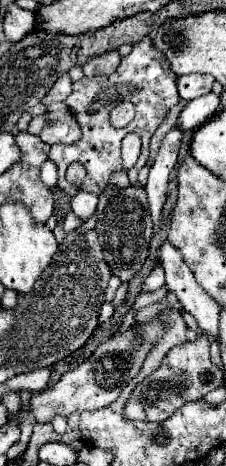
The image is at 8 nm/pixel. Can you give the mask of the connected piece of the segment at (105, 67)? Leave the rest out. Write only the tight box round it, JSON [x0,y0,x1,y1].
[82,50,120,76]

